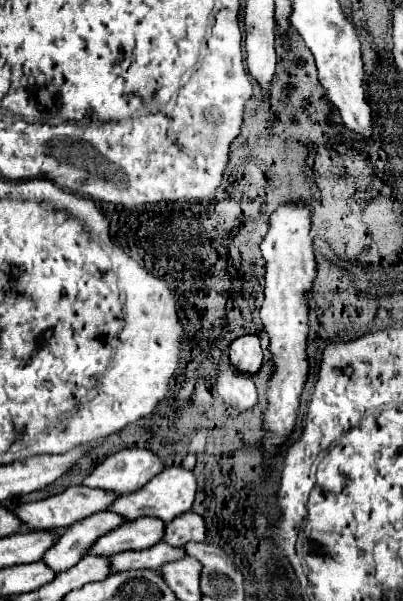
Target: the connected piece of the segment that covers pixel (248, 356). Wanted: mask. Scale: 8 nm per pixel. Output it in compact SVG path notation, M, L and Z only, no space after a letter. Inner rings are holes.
M243 334L229 346L231 364L243 374L255 374L263 364L263 350L257 334Z

